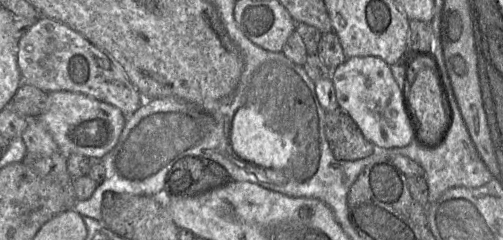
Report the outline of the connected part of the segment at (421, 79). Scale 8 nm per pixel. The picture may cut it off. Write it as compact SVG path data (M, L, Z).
M433 64L417 74L409 91L407 104L415 113L421 138L435 141L449 124L449 104Z

